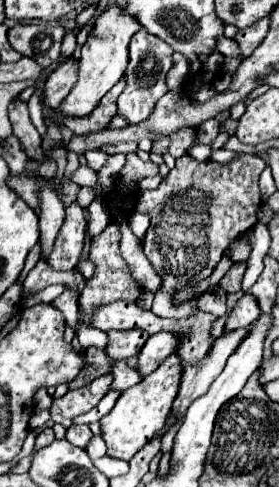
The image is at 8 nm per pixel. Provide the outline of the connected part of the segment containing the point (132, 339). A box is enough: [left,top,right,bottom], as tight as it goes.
[106,330,148,360]

